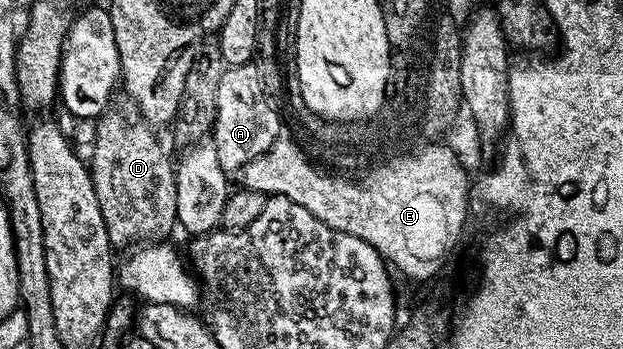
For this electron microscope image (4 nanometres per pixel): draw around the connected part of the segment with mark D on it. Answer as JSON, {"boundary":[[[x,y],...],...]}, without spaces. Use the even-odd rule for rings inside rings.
{"boundary":[[[111,101],[109,110],[97,119],[94,155],[88,158],[96,200],[100,200],[111,247],[158,244],[176,230],[176,166],[136,103],[118,101]]]}

